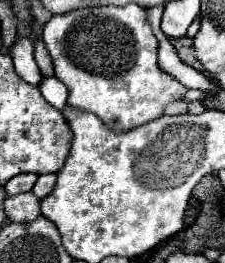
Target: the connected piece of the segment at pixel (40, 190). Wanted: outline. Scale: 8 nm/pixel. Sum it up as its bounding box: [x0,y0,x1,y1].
[33,175,55,199]

